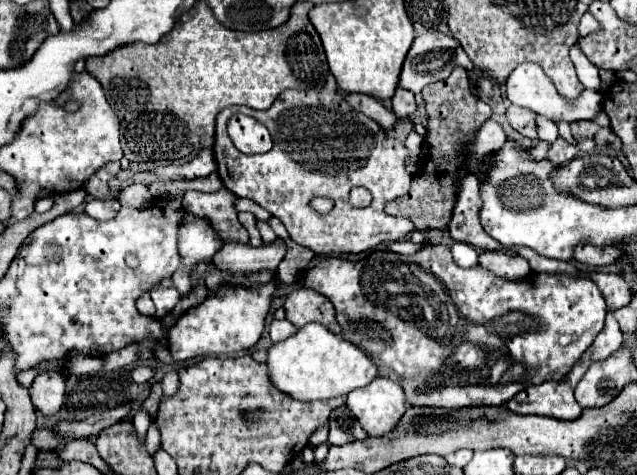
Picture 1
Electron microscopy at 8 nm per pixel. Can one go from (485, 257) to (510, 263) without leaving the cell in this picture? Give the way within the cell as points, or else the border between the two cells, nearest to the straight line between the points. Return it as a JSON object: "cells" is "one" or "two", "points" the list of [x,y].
{"cells":"one","points":[[498,261]]}

